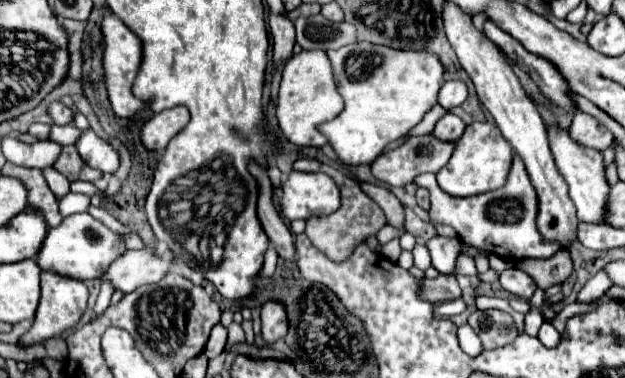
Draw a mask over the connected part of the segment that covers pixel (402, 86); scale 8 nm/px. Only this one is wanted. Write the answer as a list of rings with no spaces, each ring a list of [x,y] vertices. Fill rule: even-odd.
[[[354,42],[348,46],[342,46],[340,50],[330,50],[328,54],[332,68],[334,68],[334,80],[338,86],[338,92],[344,98],[344,110],[340,116],[336,116],[330,122],[324,122],[320,126],[322,134],[330,140],[332,148],[346,164],[366,164],[372,162],[390,142],[402,138],[408,134],[410,128],[414,128],[424,114],[436,104],[436,96],[442,84],[444,66],[438,58],[438,54],[430,50],[394,50],[390,46],[380,46],[372,42]]]

